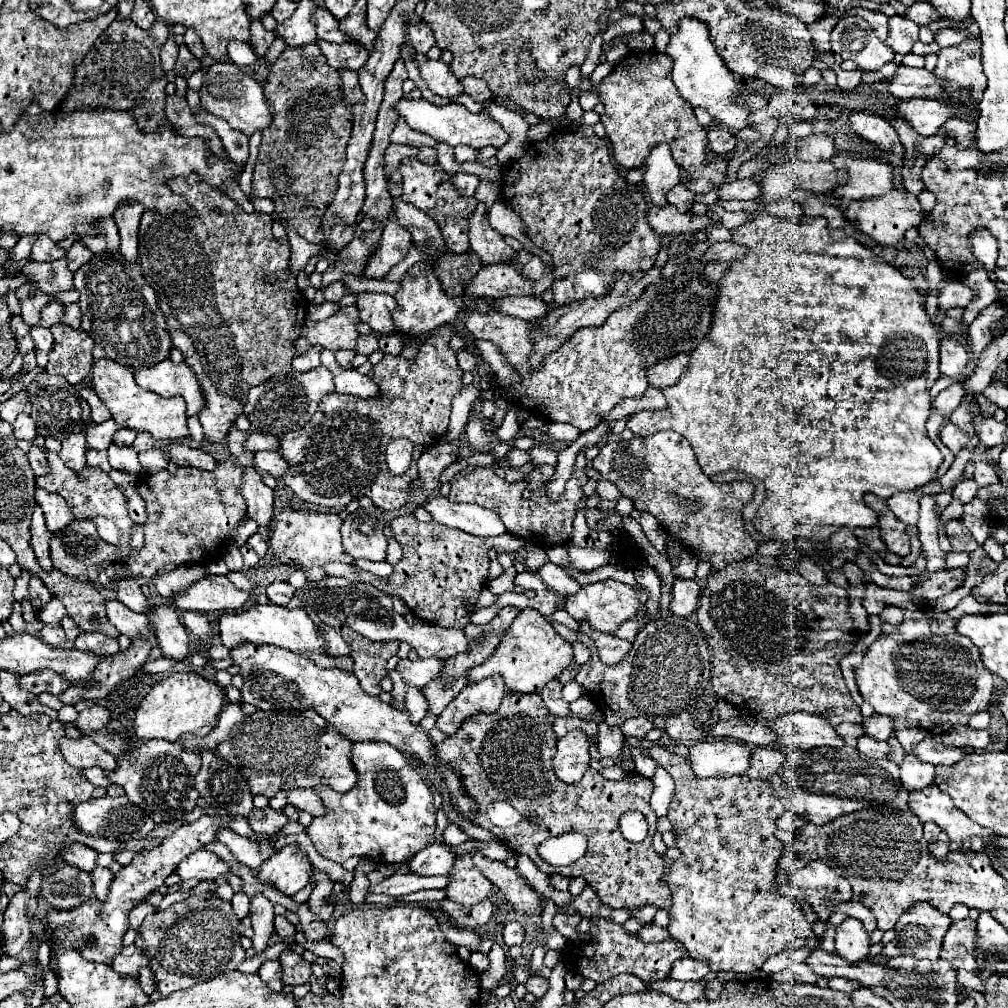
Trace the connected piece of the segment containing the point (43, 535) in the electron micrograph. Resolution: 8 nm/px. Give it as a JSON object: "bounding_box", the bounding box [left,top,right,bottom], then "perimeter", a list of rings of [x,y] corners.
{"bounding_box":[29,506,53,572],"perimeter":[[[35,506],[35,510],[33,510],[29,532],[31,532],[31,546],[33,546],[33,550],[35,550],[35,558],[37,558],[39,566],[41,566],[45,572],[53,572],[53,564],[51,564],[51,558],[49,558],[51,532],[47,530],[47,526],[45,526],[45,522],[43,522],[43,514],[41,514],[39,506]]]}

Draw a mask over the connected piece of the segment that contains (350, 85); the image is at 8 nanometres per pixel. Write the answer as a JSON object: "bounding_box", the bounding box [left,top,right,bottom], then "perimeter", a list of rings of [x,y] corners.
{"bounding_box":[341,70,363,106],"perimeter":[[[343,70],[341,92],[343,92],[343,98],[345,98],[347,106],[363,102],[363,92],[359,88],[359,80],[357,80],[357,72],[355,70]]]}

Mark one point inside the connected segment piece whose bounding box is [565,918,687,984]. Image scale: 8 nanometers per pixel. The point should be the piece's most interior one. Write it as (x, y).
(612, 951)

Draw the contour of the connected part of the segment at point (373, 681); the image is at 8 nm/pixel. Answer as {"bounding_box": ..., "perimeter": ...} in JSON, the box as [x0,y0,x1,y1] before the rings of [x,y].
{"bounding_box":[319,610,399,696],"perimeter":[[[325,610],[319,612],[319,618],[327,626],[337,628],[341,632],[341,636],[353,646],[355,676],[357,676],[361,688],[373,696],[381,694],[381,680],[383,680],[383,676],[387,676],[387,662],[389,662],[389,658],[393,658],[397,654],[399,642],[397,640],[389,640],[389,642],[369,640],[369,638],[357,634],[355,630],[351,630],[345,622],[339,622],[337,618],[329,616]]]}

